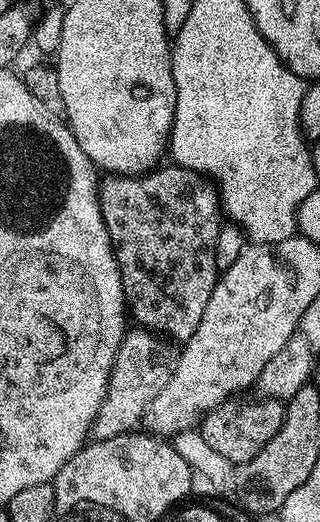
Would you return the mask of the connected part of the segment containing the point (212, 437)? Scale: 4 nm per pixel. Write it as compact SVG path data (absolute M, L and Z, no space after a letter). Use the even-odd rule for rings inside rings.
M240 399L225 400L214 410L206 413L198 425L198 431L202 434L202 438L206 438L209 446L218 450L218 454L222 454L222 458L226 458L234 466L250 462L250 458L254 458L254 454L258 454L258 450L262 450L266 442L274 438L274 434L278 434L286 411L285 405L279 400Z

